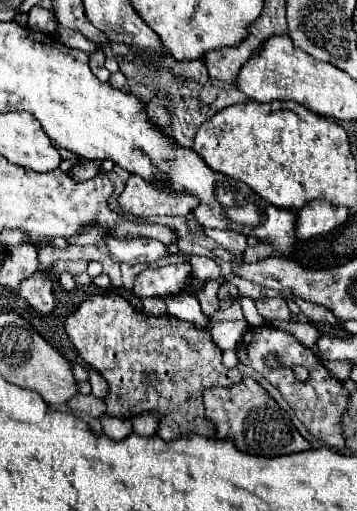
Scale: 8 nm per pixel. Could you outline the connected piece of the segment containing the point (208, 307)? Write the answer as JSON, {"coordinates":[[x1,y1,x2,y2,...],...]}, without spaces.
{"coordinates":[[206,281,204,289,198,293,198,301,200,301,200,305,202,305,202,313,204,313,208,319,212,319,214,313,220,309,220,307,218,307,218,297,216,297,218,287,220,287,220,283,216,283,216,281]]}

